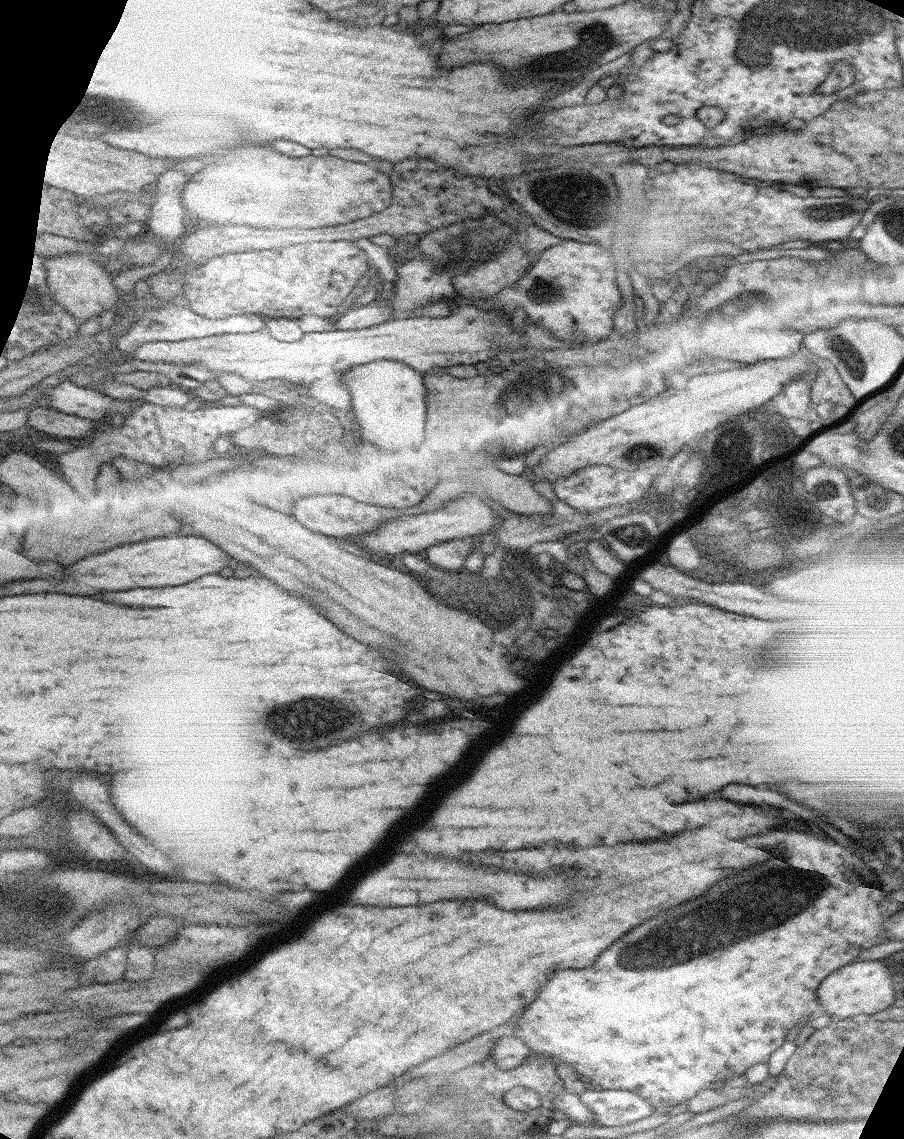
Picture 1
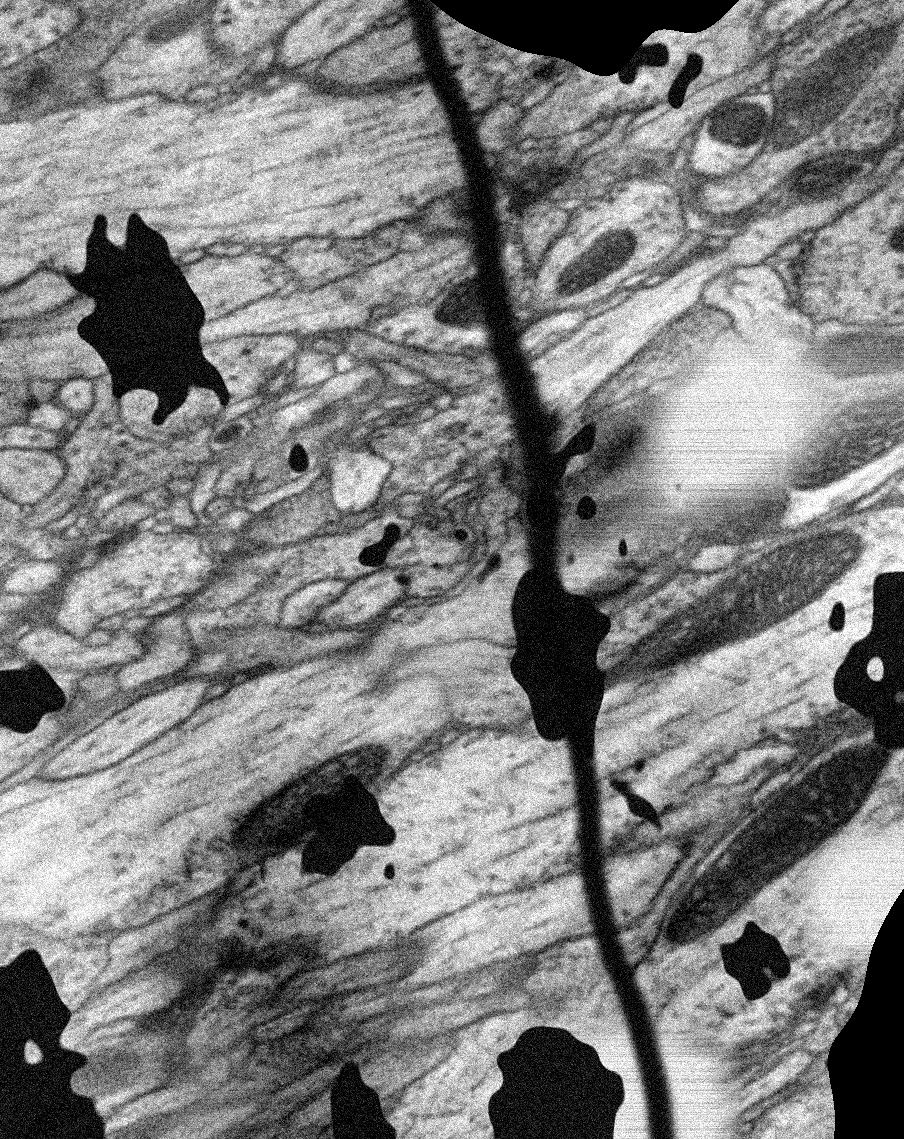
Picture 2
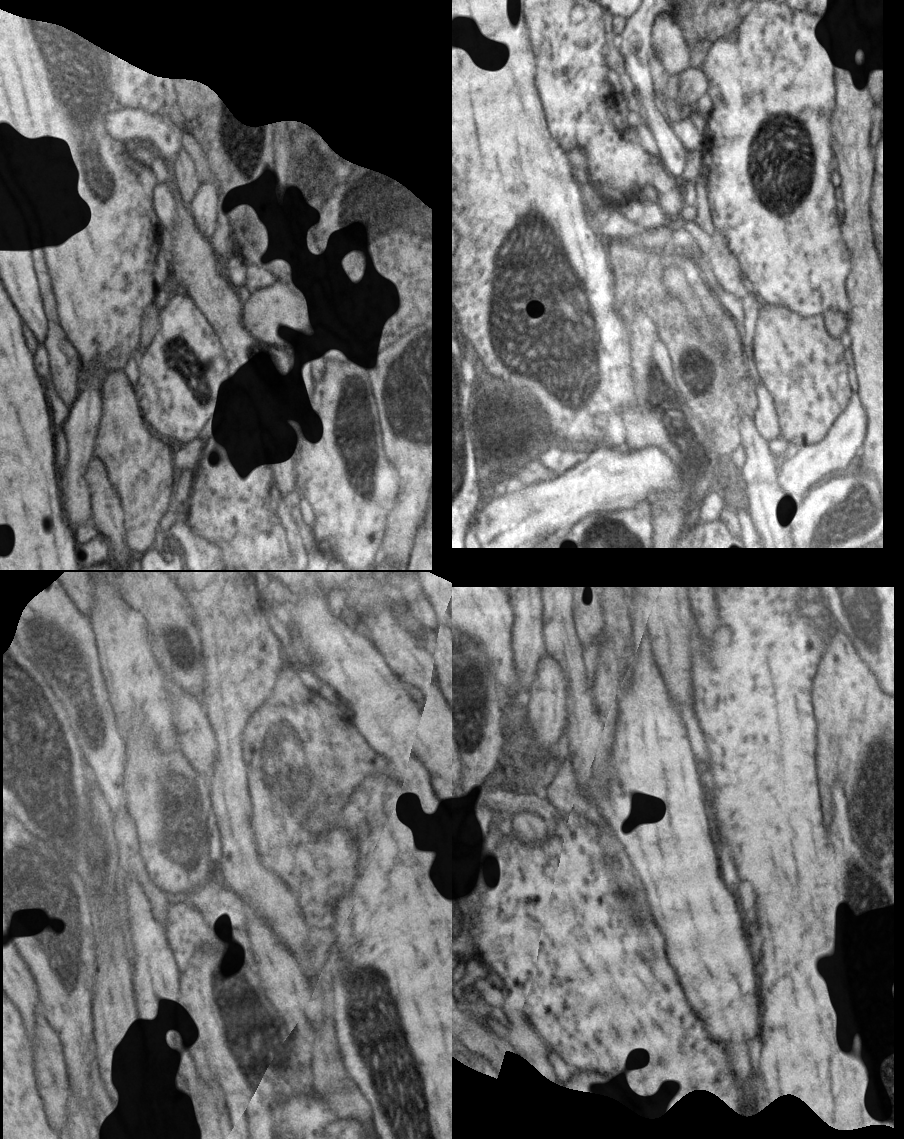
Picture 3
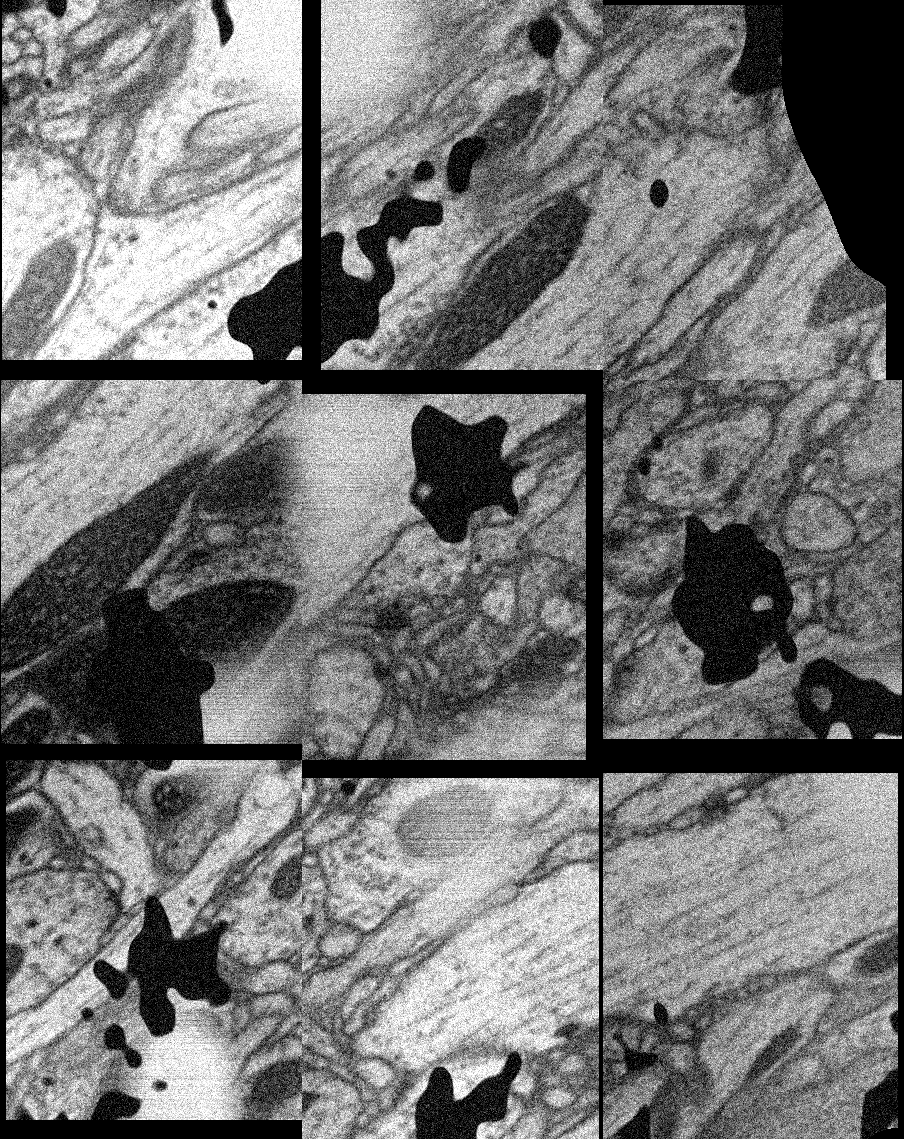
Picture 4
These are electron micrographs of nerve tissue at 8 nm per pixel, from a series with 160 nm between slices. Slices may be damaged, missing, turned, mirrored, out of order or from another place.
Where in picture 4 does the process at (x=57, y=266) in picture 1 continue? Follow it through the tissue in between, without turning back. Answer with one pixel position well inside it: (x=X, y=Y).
(x=812, y=522)

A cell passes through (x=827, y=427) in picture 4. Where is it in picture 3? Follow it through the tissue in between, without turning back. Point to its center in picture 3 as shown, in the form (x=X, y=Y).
(x=205, y=207)

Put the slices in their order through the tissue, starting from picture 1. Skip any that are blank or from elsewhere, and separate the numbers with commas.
1, 2, 4, 3

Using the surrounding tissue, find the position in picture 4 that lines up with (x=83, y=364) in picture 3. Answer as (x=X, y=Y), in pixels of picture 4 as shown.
(x=662, y=380)

